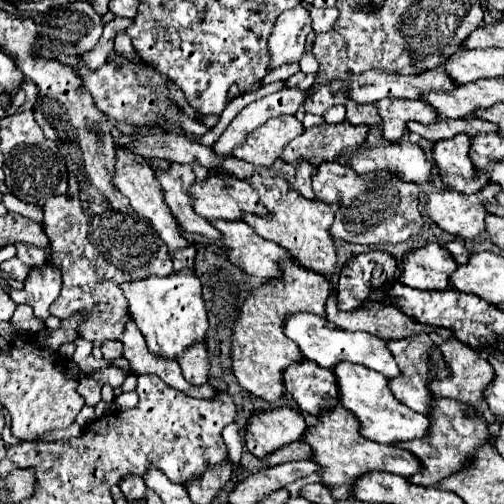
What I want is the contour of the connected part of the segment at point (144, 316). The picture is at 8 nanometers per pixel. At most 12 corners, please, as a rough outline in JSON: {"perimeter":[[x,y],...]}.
{"perimeter":[[183,269],[123,283],[153,355],[175,361],[209,331],[201,281]]}

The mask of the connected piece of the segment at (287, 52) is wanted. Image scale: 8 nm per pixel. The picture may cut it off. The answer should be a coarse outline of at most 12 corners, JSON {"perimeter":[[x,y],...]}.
{"perimeter":[[305,7],[283,11],[269,37],[271,69],[301,61]]}

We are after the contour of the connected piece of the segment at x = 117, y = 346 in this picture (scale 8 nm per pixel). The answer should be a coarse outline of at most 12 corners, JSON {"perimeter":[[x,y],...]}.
{"perimeter":[[105,341],[101,351],[107,361],[123,357],[121,341]]}

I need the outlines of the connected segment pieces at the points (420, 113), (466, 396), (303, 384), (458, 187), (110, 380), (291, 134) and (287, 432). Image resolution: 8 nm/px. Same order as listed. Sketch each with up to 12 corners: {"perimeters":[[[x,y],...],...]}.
{"perimeters":[[[377,101],[383,137],[399,141],[407,121],[443,119],[425,101]],[[455,337],[435,341],[451,379],[435,381],[435,397],[473,405],[487,423],[485,405],[493,367]],[[315,361],[291,365],[285,389],[309,415],[337,407],[337,379]],[[465,133],[437,141],[443,183],[477,193],[489,183],[471,163]],[[115,365],[93,371],[89,377],[105,385],[121,387],[123,371]],[[295,115],[269,119],[233,155],[273,167],[301,135]],[[295,409],[249,419],[245,445],[263,459],[299,441],[307,423]]]}

